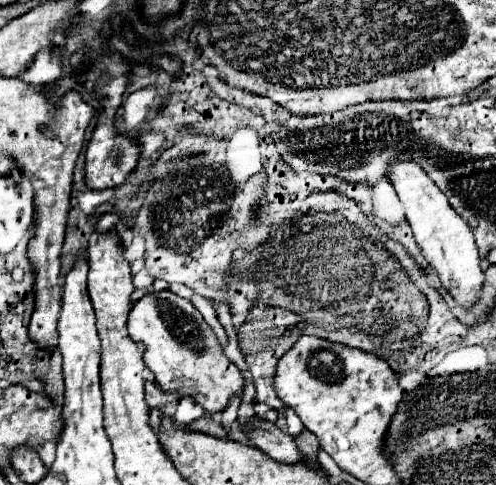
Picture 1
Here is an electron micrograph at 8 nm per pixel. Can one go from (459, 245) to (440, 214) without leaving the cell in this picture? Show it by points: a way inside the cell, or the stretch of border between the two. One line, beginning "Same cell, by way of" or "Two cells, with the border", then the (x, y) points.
Same cell, by way of (451, 230)

